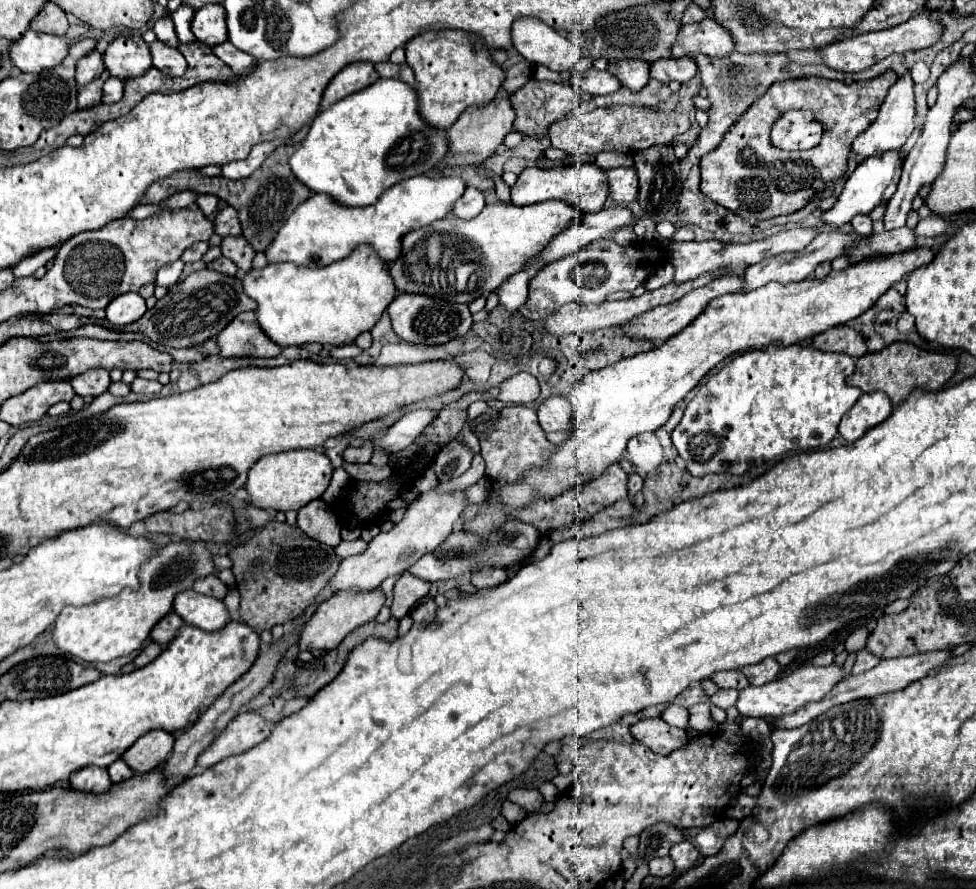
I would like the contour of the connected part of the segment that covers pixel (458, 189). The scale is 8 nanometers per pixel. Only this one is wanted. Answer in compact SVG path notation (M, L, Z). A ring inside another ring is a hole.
M414 176L388 188L376 204L364 208L338 206L324 194L312 194L282 224L282 228L276 232L274 240L268 244L264 254L268 258L268 264L294 262L298 266L322 268L344 260L354 252L354 248L366 244L374 248L382 262L390 264L400 256L402 236L446 218L454 210L454 204L458 202L464 190L466 184L460 178Z

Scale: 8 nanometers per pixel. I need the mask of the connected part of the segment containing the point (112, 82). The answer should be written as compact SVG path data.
M110 76L110 78L104 82L104 86L102 86L102 102L104 102L104 104L120 102L120 100L122 100L122 94L124 94L124 82Z

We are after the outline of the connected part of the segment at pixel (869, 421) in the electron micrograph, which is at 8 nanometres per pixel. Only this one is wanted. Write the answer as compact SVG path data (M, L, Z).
M884 392L862 394L840 422L840 434L846 442L856 442L866 430L884 422L892 414L890 398Z

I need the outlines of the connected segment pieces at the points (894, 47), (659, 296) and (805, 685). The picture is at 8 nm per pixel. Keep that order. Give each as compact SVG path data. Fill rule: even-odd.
M926 12L926 14L916 14L912 16L908 22L888 28L888 30L880 30L880 32L870 32L870 34L858 34L858 36L848 36L840 42L834 42L826 48L822 48L820 58L822 62L830 68L830 70L840 70L840 72L862 72L870 66L874 66L878 60L898 52L908 52L908 50L922 50L922 48L930 48L940 40L942 34L942 24L940 18L934 12Z
M714 272L714 274L710 274L710 276L700 276L698 280L694 280L694 282L690 282L690 284L680 284L680 286L672 282L672 284L668 284L668 286L664 286L664 288L660 288L660 290L644 292L644 294L638 296L638 298L632 296L630 300L602 302L602 304L598 304L598 306L594 306L594 304L582 306L582 304L570 302L570 304L558 308L558 312L550 314L550 316L544 320L544 330L550 332L552 336L566 336L566 334L574 334L574 332L592 332L592 330L600 330L600 328L620 326L620 324L624 324L624 322L628 322L628 320L632 320L632 318L636 318L636 316L640 316L640 314L644 314L644 312L648 312L648 310L652 310L652 308L656 308L656 306L672 304L674 300L682 298L686 292L690 292L690 290L694 290L694 288L698 288L698 286L704 286L704 284L712 282L716 276L718 276L718 272Z
M830 664L830 666L802 666L794 672L790 672L784 678L772 680L770 684L764 686L748 686L744 690L740 690L740 698L736 702L736 708L742 716L752 716L752 718L764 718L764 716L786 716L788 712L796 712L800 708L804 708L806 704L812 702L820 702L836 684L838 680L844 680L844 668Z

